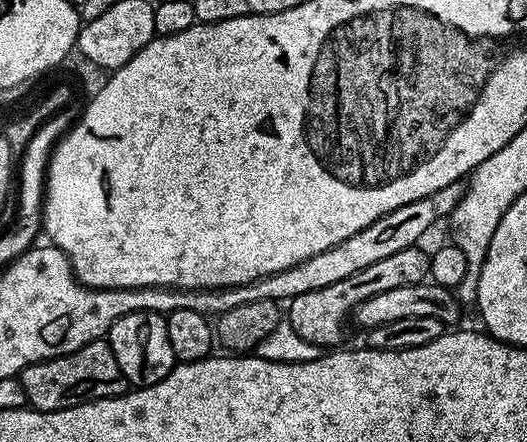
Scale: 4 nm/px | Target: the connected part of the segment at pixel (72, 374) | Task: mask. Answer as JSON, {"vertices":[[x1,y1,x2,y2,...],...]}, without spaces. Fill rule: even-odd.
{"vertices":[[97,339,67,355,28,365,20,378,27,404,36,411,63,411,92,401,114,399,128,390,124,369,120,369,116,353,112,353,106,339]]}

